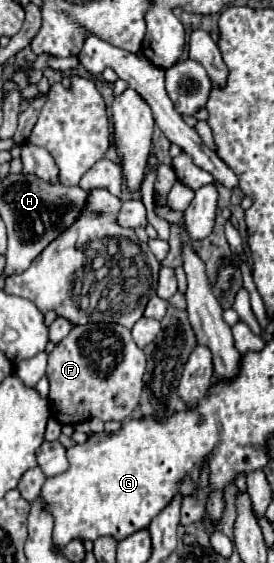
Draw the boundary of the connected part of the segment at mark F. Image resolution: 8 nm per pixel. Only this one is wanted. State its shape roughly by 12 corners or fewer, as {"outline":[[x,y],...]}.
{"outline":[[114,323],[76,325],[48,355],[62,425],[122,421],[144,351]]}

